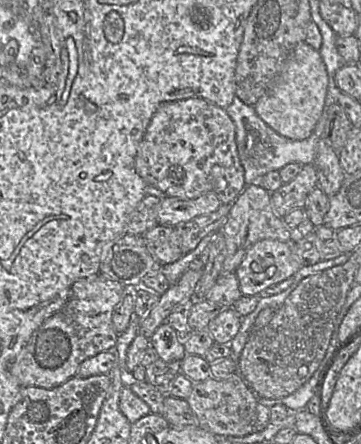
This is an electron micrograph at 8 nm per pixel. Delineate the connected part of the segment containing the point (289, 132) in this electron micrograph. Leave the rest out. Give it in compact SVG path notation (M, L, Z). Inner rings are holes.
M302 42L287 58L270 88L253 106L258 116L278 134L294 140L306 139L321 117L328 84L327 69L319 51Z

